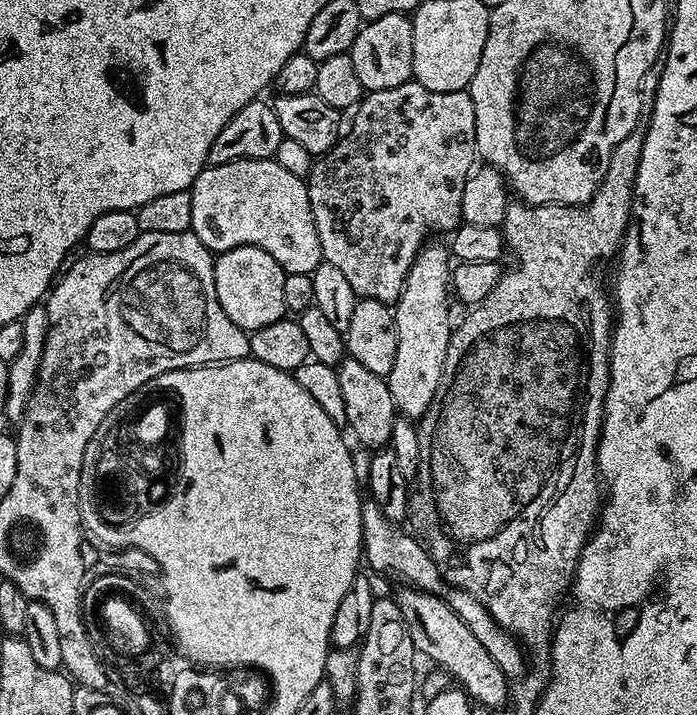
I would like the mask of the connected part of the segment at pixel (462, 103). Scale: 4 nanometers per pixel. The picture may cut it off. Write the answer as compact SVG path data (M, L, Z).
M413 78L402 82L402 86L390 86L390 90L368 92L364 99L356 105L351 116L352 129L349 132L347 129L340 139L336 141L335 146L319 157L313 163L311 170L308 171L306 183L308 185L308 197L310 198L310 214L314 214L314 226L318 230L318 242L320 243L322 259L330 262L330 266L335 266L350 281L350 286L353 288L357 298L361 300L377 300L392 306L395 305L396 299L402 294L404 280L408 276L408 271L414 262L414 258L420 253L420 249L424 247L429 239L428 228L455 230L462 223L460 214L462 190L466 186L469 176L472 175L474 165L478 160L476 154L474 102L472 101L472 95L467 90L462 92L426 90L426 86L422 86Z

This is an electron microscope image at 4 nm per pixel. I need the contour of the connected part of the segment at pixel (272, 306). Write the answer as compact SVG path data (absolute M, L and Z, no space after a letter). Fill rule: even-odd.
M238 246L229 252L219 253L214 263L214 290L222 310L226 310L226 318L230 318L234 326L251 334L262 326L270 326L270 322L285 319L286 294L282 286L286 273L274 258L270 258L270 254L266 254L266 250L258 250L258 246Z

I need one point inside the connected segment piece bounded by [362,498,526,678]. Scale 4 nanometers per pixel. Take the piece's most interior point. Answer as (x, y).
(387, 549)

